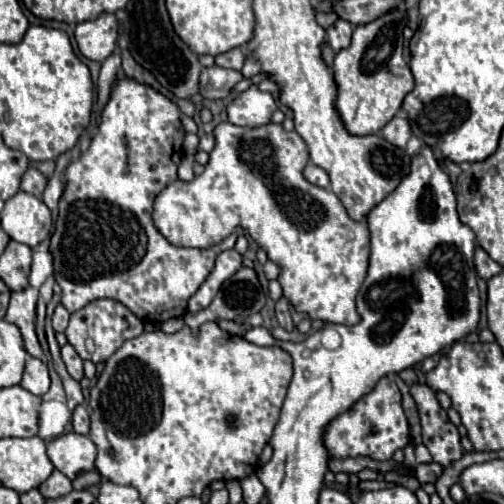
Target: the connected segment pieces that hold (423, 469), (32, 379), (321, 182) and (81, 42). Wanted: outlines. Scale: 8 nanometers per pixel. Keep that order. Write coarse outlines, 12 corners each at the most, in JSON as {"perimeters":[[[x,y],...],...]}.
{"perimeters":[[[437,462],[419,464],[415,478],[421,484],[435,482],[441,475]],[[27,358],[21,386],[35,396],[49,390],[47,366]],[[307,164],[303,174],[311,184],[329,188],[323,168]],[[115,14],[75,28],[79,52],[103,62],[117,44]]]}

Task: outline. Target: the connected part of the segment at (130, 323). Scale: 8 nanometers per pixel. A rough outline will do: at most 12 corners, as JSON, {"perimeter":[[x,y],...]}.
{"perimeter":[[119,300],[71,314],[65,330],[83,360],[107,362],[143,322]]}

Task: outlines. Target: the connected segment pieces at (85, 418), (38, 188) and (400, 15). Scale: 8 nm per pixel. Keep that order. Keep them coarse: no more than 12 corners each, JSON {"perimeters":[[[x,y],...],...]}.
{"perimeters":[[[85,406],[73,410],[77,434],[89,434],[89,412]],[[37,168],[23,174],[21,190],[41,198],[47,178]],[[401,6],[355,26],[331,66],[353,134],[379,132],[413,90]]]}

